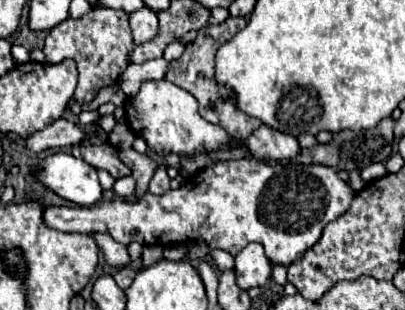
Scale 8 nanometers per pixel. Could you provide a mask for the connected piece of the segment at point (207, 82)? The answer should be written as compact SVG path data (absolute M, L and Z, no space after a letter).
M228 17L222 25L210 25L210 27L204 27L198 31L198 37L186 45L184 53L180 59L172 61L170 63L170 69L166 73L166 79L176 83L178 87L186 89L188 93L192 93L198 103L200 103L200 115L210 121L210 123L216 123L220 127L224 127L234 139L238 141L244 141L254 129L258 129L262 123L254 117L248 117L244 115L238 107L236 107L236 99L232 95L232 91L228 87L222 87L214 81L214 55L216 55L216 49L226 41L230 41L240 29L246 27L246 21L242 17Z

